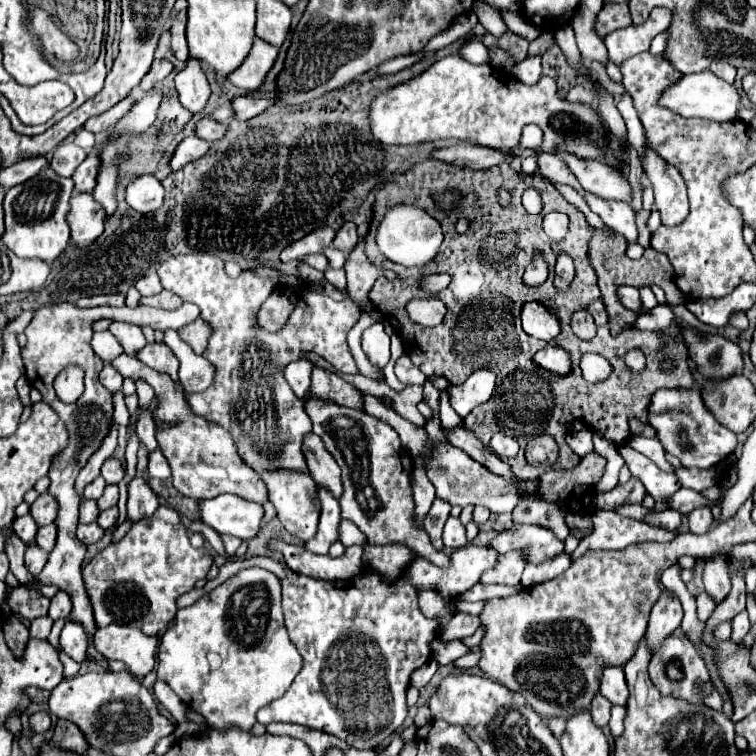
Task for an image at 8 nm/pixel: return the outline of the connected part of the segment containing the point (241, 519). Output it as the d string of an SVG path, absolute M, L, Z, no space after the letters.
M221 494L209 500L199 500L201 522L217 534L229 534L241 540L255 538L263 518L263 508L235 494Z

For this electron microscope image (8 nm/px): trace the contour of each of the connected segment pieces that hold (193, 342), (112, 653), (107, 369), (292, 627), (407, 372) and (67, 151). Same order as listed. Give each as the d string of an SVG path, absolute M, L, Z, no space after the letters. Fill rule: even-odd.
M199 316L199 318L193 320L191 324L183 326L183 328L179 330L179 336L193 348L195 354L203 356L203 352L205 352L205 348L207 348L207 340L211 338L211 336L209 336L211 332L213 332L211 326Z
M109 624L93 634L95 648L107 660L121 660L137 678L147 676L155 666L157 636L147 636L139 628Z
M109 364L103 366L103 370L99 374L99 380L109 392L121 392L123 390L123 376L119 372L115 372Z
M467 544L451 554L449 568L437 568L431 562L419 558L399 576L397 582L387 584L377 572L363 570L359 576L345 582L325 582L287 568L285 578L281 578L283 590L283 612L285 628L289 640L295 644L303 656L303 668L293 680L291 688L271 704L257 712L261 724L269 722L293 722L315 730L323 730L343 738L355 748L377 748L387 742L387 738L403 724L407 716L405 692L409 686L409 676L415 668L423 666L431 658L431 642L437 634L437 622L425 618L417 606L417 592L423 588L433 588L443 594L447 602L455 600L459 594L469 590L481 580L481 574L495 566L499 552L493 548L481 548Z
M401 354L399 360L395 362L395 376L399 378L399 382L403 384L423 384L425 382L425 374L411 362L411 358L407 354Z
M73 142L59 144L53 154L51 168L57 170L59 176L71 176L75 172L75 168L85 160L85 156L87 156L87 152Z

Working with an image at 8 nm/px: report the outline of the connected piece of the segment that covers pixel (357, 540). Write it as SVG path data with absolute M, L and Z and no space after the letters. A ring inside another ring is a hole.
M351 520L341 522L339 534L341 534L341 544L343 546L365 546L367 544L367 536Z

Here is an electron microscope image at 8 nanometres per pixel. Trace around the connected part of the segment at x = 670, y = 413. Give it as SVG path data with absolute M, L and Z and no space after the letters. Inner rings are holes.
M659 390L651 398L649 422L659 432L665 452L677 456L687 468L713 468L723 458L731 456L737 446L737 436L721 426L705 408L699 390Z

